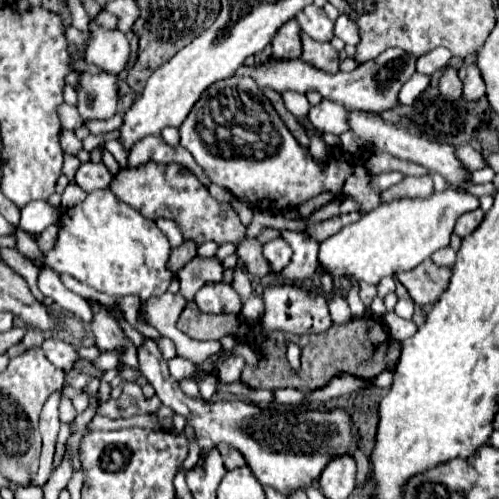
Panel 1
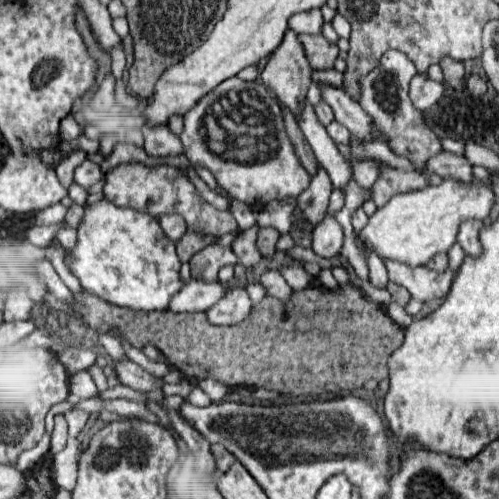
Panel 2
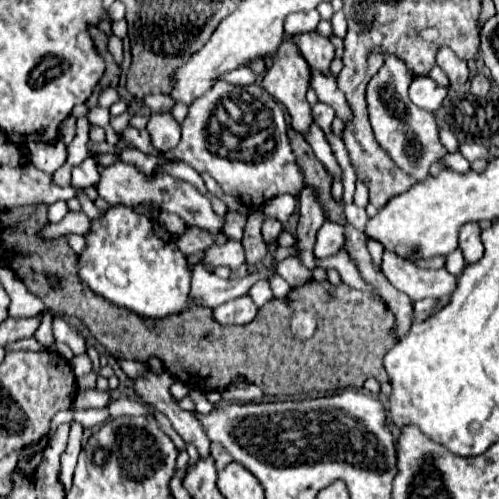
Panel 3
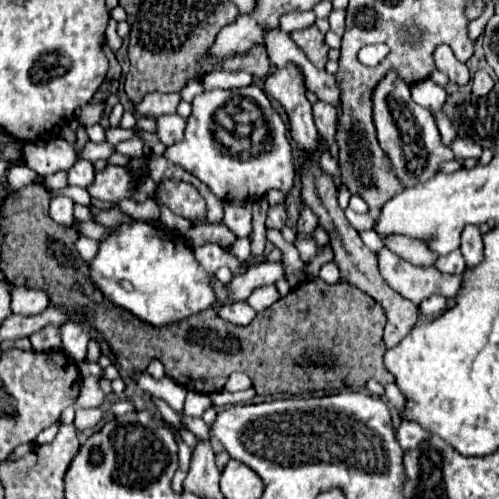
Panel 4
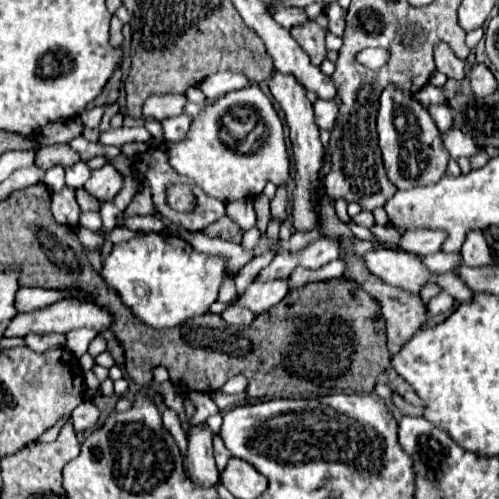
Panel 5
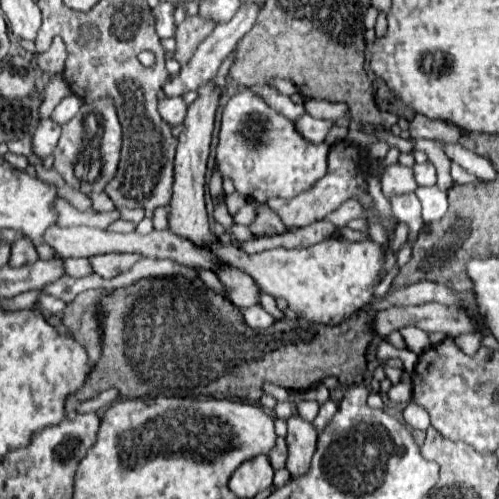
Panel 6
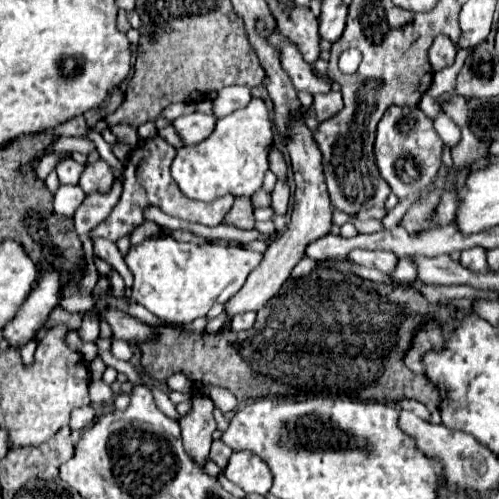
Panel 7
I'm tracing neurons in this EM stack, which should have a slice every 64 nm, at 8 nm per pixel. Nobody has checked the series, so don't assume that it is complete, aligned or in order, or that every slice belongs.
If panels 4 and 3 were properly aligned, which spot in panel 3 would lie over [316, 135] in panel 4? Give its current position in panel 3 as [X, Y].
[316, 135]

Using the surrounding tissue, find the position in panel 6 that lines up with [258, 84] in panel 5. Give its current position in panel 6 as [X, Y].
[240, 84]

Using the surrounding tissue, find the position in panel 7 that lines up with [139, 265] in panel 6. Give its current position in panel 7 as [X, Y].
[359, 265]

